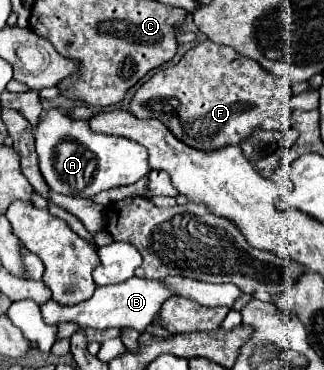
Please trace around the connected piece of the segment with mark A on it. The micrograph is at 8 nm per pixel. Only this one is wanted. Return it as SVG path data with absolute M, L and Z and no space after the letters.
M49 109L41 115L39 123L33 127L41 175L49 189L73 195L91 197L113 187L131 185L145 177L149 171L147 149L127 137L113 137L97 133L89 127L89 121L71 119L63 109Z

